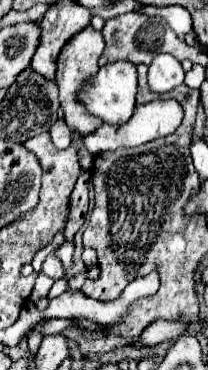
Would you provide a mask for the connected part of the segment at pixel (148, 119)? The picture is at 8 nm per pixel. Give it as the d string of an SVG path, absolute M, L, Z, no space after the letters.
M168 98L168 100L152 100L148 104L142 104L134 110L134 116L122 124L122 126L110 126L110 124L102 124L96 132L88 134L88 136L76 136L76 132L70 130L72 136L72 144L76 144L76 148L86 148L92 154L100 154L100 152L112 152L118 148L130 148L130 146L140 146L146 144L150 140L162 138L162 136L170 136L172 132L176 132L182 124L184 118L184 110L180 106L180 102Z

